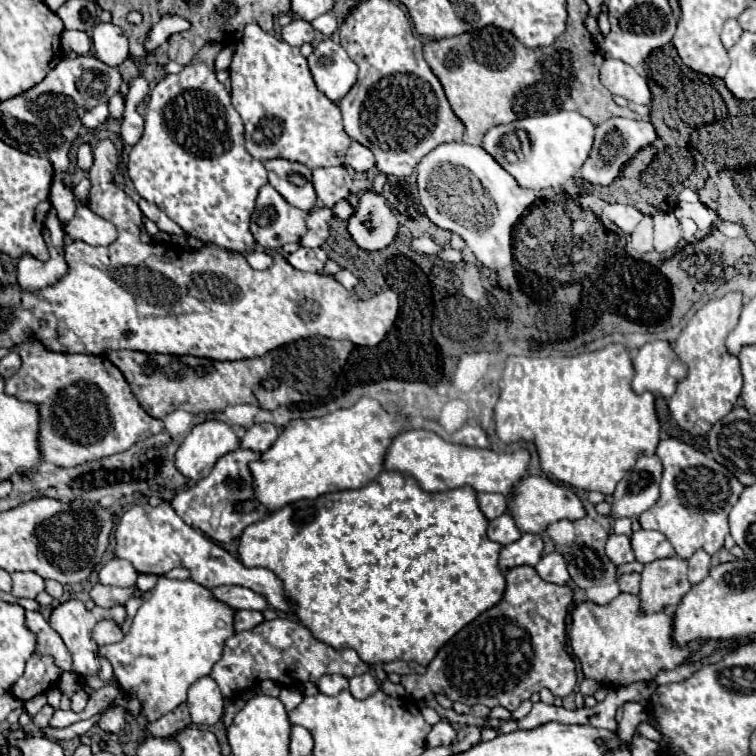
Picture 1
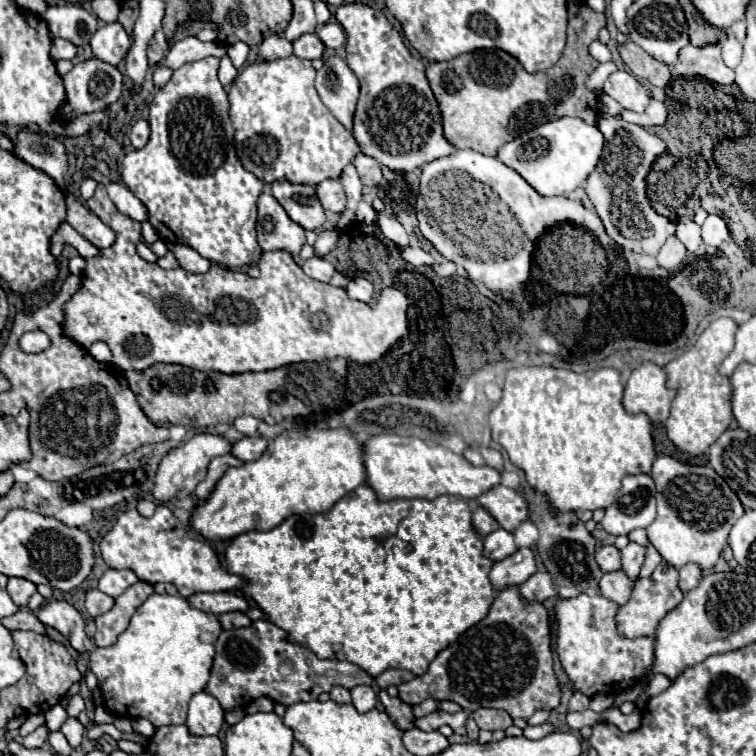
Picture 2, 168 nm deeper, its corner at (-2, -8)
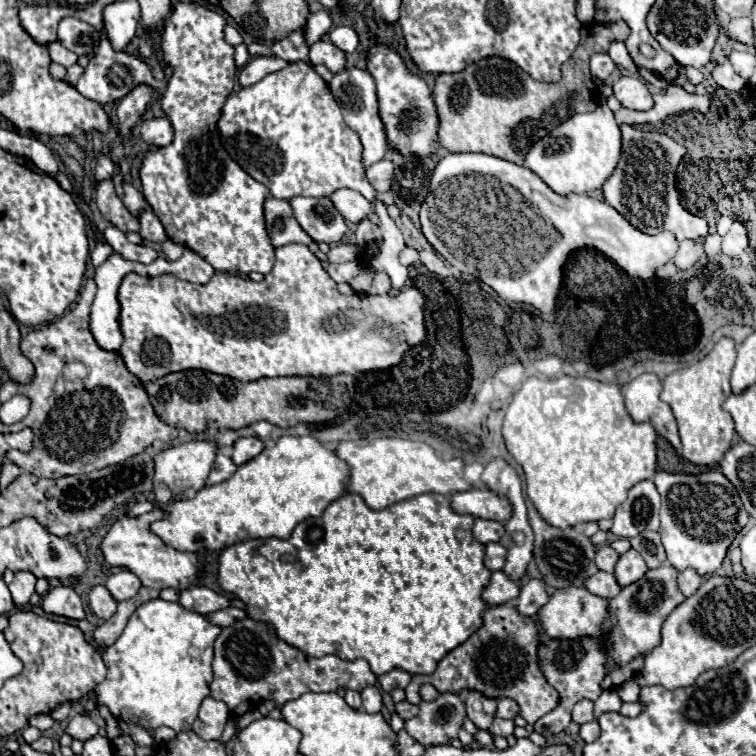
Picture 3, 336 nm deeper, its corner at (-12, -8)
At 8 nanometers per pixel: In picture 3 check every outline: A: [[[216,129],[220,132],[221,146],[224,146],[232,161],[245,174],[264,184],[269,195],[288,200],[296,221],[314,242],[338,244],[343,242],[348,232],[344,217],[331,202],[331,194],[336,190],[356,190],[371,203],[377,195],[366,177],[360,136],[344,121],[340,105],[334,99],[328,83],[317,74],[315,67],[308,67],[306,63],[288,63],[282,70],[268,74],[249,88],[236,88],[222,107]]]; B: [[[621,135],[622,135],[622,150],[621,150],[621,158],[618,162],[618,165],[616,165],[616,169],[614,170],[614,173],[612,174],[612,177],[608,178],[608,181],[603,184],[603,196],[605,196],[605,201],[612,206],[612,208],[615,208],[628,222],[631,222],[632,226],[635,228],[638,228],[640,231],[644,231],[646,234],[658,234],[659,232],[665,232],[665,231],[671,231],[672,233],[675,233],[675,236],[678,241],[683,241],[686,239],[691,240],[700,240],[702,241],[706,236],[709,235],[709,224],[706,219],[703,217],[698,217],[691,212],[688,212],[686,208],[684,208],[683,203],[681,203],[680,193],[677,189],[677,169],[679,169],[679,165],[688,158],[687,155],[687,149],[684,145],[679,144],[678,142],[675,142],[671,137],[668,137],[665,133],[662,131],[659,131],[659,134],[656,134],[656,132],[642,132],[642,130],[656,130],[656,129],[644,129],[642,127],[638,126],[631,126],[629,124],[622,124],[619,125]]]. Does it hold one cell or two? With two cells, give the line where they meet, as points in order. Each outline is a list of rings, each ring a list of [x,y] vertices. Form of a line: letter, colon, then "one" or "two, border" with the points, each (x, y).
A: two, border (330, 197), (295, 195), (289, 201)
B: one

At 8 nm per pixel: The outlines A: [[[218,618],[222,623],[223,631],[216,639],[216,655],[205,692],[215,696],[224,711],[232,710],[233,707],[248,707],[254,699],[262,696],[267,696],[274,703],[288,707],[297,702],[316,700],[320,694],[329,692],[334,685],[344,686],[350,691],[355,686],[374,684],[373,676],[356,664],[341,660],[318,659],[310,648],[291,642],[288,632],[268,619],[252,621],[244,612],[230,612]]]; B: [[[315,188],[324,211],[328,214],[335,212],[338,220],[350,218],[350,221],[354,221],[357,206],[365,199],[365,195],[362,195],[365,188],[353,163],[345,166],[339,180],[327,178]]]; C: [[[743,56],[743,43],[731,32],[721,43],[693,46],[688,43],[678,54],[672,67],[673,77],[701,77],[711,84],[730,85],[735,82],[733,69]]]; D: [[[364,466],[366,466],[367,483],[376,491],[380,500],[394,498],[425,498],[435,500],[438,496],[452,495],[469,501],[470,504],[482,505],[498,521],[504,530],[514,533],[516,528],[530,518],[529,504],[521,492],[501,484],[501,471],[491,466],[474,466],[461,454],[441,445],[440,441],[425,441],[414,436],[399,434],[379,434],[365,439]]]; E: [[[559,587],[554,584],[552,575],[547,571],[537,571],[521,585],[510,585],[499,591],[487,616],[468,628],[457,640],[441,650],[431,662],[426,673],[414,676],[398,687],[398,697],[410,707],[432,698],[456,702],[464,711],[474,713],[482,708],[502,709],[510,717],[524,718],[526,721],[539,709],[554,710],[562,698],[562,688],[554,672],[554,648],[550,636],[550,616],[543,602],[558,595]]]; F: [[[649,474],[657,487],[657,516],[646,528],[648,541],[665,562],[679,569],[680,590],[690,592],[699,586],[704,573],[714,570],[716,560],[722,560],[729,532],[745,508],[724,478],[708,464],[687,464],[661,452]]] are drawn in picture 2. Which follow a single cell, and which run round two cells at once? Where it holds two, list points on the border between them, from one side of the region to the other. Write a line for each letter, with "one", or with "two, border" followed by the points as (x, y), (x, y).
A: two, border (253, 621), (246, 627), (223, 630)
B: two, border (340, 179), (346, 197), (346, 204), (338, 216)
C: two, border (720, 44), (720, 55), (723, 61), (732, 69)
D: two, border (500, 484), (498, 483), (482, 493), (474, 503)
E: two, border (520, 585), (519, 591), (527, 599), (542, 602)
F: two, border (679, 569), (686, 563), (693, 562), (704, 572)

